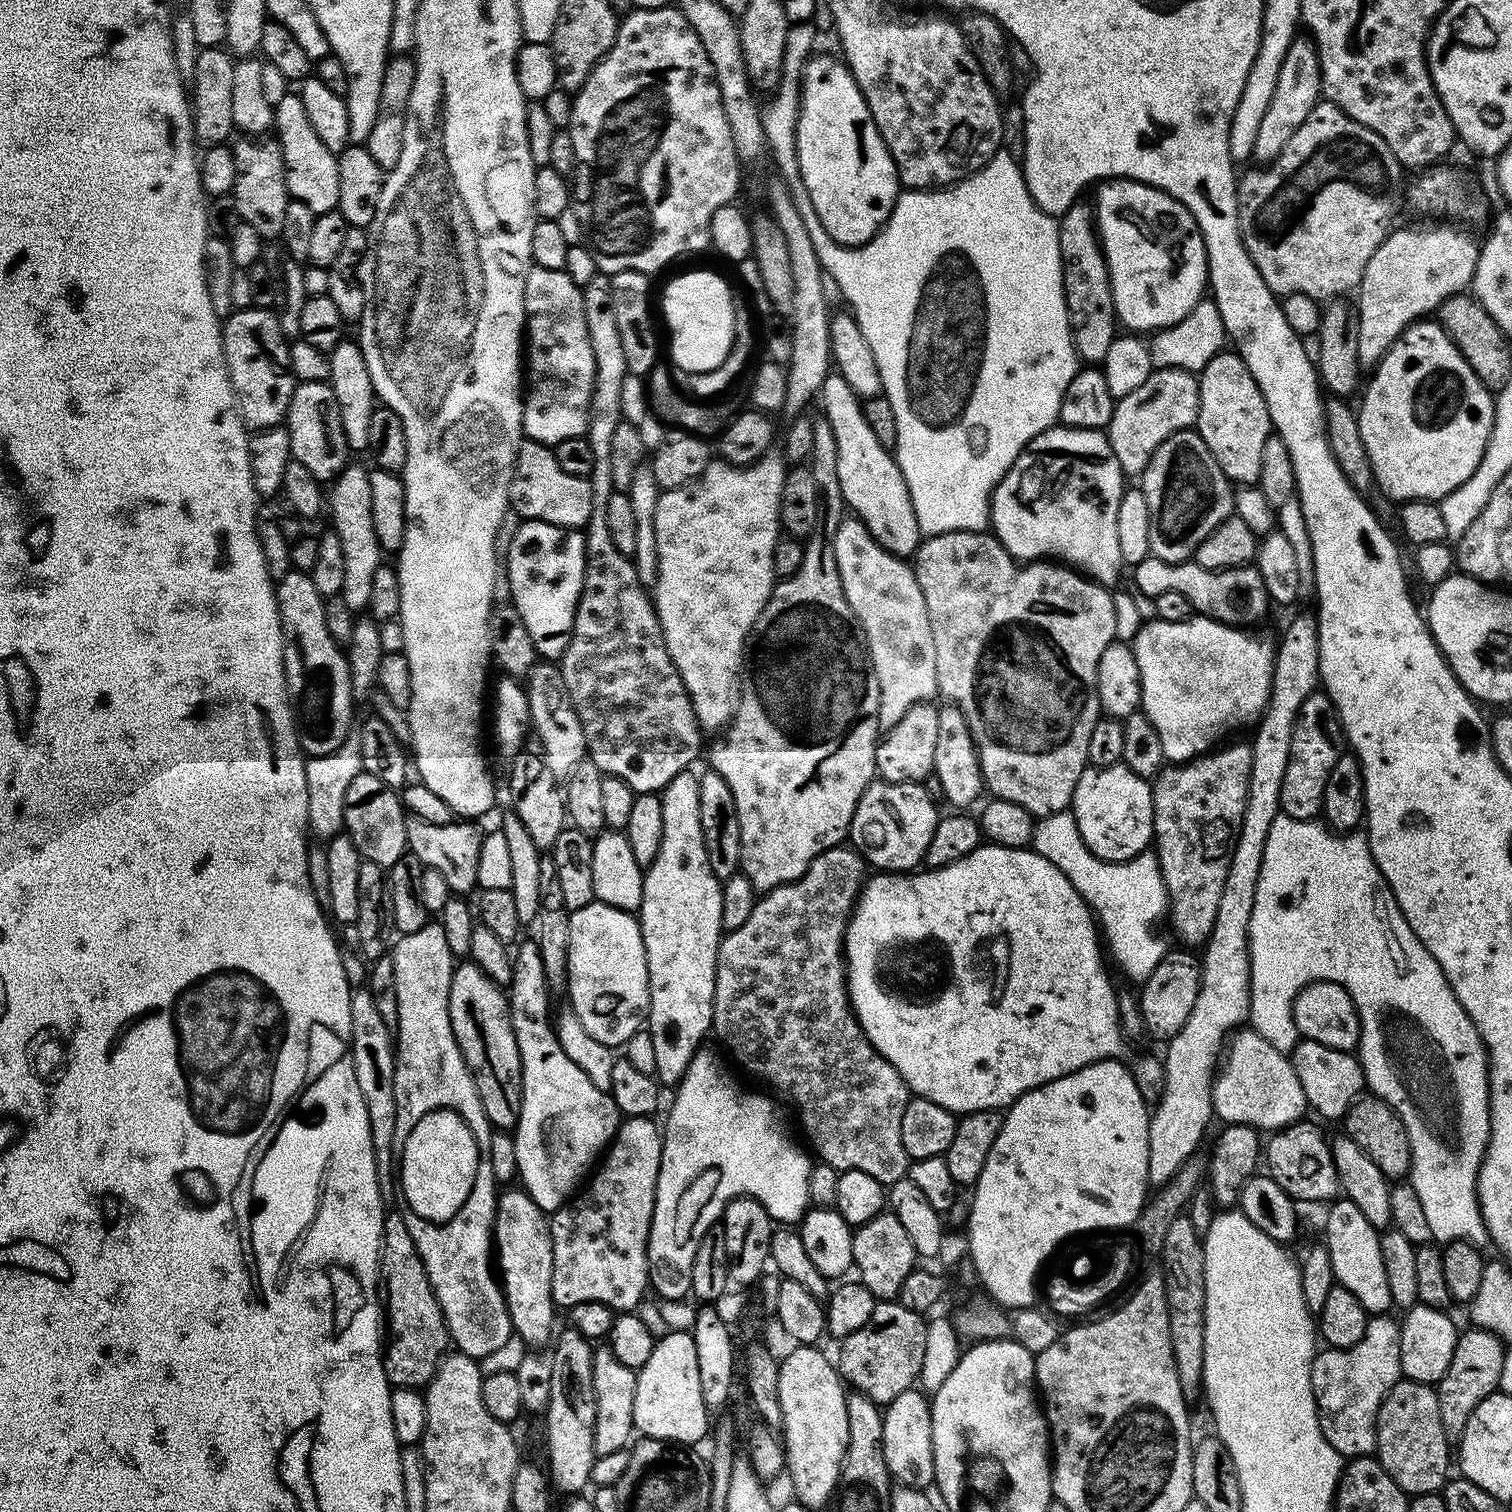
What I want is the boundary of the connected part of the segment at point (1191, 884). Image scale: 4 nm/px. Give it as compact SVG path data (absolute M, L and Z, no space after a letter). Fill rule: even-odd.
M1225 743L1223 746L1217 747L1211 752L1205 752L1202 756L1197 756L1194 760L1189 760L1186 764L1172 764L1160 769L1156 779L1151 781L1152 801L1154 802L1154 826L1152 834L1154 837L1154 855L1160 864L1160 873L1164 879L1164 885L1168 891L1168 907L1170 909L1170 920L1172 916L1172 924L1176 927L1176 932L1185 940L1185 945L1197 946L1203 945L1208 939L1208 935L1212 932L1214 926L1214 918L1218 914L1218 901L1222 899L1222 886L1226 886L1226 874L1230 870L1230 858L1234 854L1234 846L1236 839L1240 833L1242 826L1242 814L1246 810L1246 794L1250 786L1250 758L1252 757L1251 743L1232 744Z

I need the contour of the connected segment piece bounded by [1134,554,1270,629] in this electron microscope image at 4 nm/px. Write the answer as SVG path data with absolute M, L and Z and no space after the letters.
M1148 555L1134 565L1139 595L1155 597L1166 590L1178 590L1190 598L1193 609L1201 616L1208 616L1219 624L1231 624L1247 629L1256 624L1270 609L1268 591L1262 582L1262 574L1255 566L1242 568L1207 568L1195 562L1171 564L1157 556Z

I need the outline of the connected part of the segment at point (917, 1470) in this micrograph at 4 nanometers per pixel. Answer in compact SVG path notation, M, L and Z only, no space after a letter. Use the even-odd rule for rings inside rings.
M920 1390L903 1392L883 1409L883 1414L882 1450L888 1467L888 1475L897 1485L927 1489L936 1478L932 1449L932 1410L929 1397Z

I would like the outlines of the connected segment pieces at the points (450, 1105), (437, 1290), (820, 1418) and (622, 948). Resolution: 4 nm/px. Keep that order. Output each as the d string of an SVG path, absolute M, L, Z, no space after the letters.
M429 922L426 926L422 926L422 930L414 930L414 934L401 935L399 939L393 943L390 949L390 955L394 962L394 990L398 994L398 1026L394 1030L394 1047L396 1049L396 1069L394 1070L396 1125L394 1126L394 1142L392 1143L392 1150L393 1153L398 1154L398 1160L406 1160L406 1148L408 1148L408 1142L410 1142L414 1130L418 1128L418 1124L420 1124L424 1118L428 1118L428 1116L432 1116L432 1114L440 1114L440 1112L460 1112L458 1116L480 1116L484 1111L482 1110L480 1095L474 1086L474 1078L470 1074L470 1070L462 1058L462 1050L458 1046L458 1042L454 1038L454 1030L450 1026L448 999L450 998L450 982L452 981L454 957L450 950L450 946L446 943L446 934L442 930L442 926L439 922Z
M488 1184L488 1188L476 1188L476 1190L474 1190L474 1196L472 1196L472 1202L470 1202L470 1212L468 1212L468 1214L466 1214L466 1210L464 1210L464 1206L458 1206L458 1208L456 1208L456 1210L450 1214L450 1218L430 1218L430 1220L428 1220L428 1218L422 1218L422 1216L414 1214L413 1212L404 1212L406 1230L410 1230L410 1238L414 1238L414 1246L418 1250L418 1254L426 1266L426 1274L428 1275L430 1286L434 1290L434 1294L438 1298L438 1302L444 1311L444 1320L446 1323L448 1323L451 1343L455 1345L459 1351L462 1351L466 1353L466 1355L473 1358L481 1358L488 1354L493 1354L494 1350L498 1350L498 1348L514 1334L512 1331L512 1319L508 1313L508 1303L506 1303L504 1300L504 1294L501 1285L498 1283L497 1277L494 1275L493 1261L492 1264L490 1261L488 1261L488 1252L490 1256L490 1249L494 1244L494 1221L496 1219L497 1199L498 1185Z
M796 1346L785 1360L779 1361L778 1374L778 1402L782 1402L784 1426L782 1429L782 1445L784 1450L784 1463L786 1476L792 1479L792 1488L796 1491L795 1499L803 1504L805 1509L823 1509L832 1499L836 1490L836 1483L842 1470L844 1455L848 1449L850 1426L846 1418L845 1385L835 1363L832 1364L819 1352L816 1346Z
M593 902L570 913L570 946L568 947L567 1003L578 1014L578 1022L586 1026L598 1042L623 1046L635 1032L641 1031L648 1014L648 967L646 950L640 933L640 921L631 912L623 912L609 904Z

